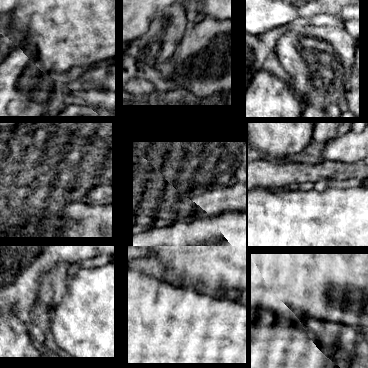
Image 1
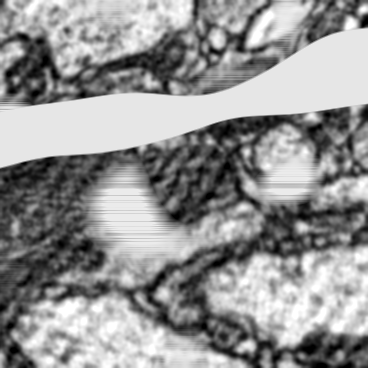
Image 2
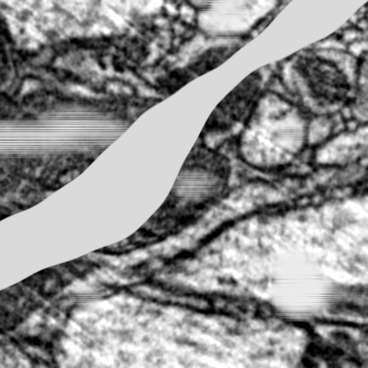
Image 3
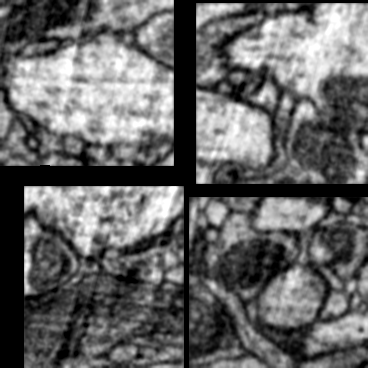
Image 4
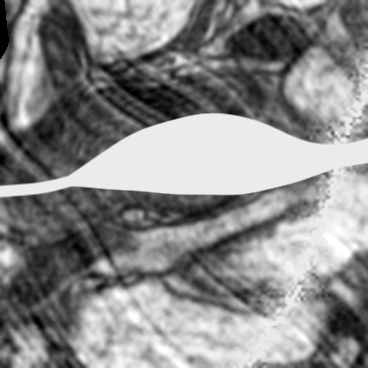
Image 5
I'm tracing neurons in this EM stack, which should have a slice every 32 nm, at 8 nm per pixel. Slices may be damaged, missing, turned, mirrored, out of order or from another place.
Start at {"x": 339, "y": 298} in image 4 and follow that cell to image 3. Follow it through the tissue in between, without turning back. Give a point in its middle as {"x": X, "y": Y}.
{"x": 319, "y": 131}

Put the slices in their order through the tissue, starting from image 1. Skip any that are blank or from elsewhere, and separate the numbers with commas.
1, 3, 5, 2, 4

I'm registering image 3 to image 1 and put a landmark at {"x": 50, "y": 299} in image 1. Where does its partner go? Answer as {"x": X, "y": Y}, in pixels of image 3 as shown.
{"x": 55, "y": 331}

